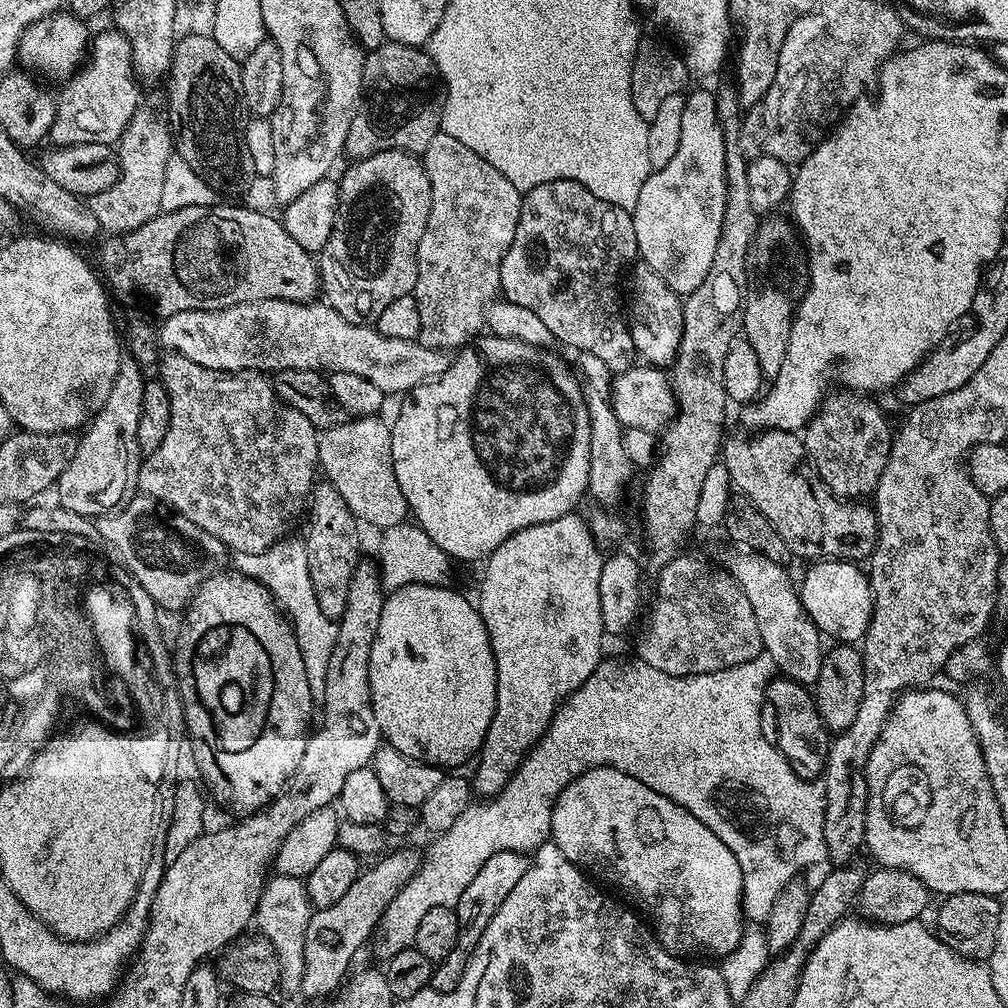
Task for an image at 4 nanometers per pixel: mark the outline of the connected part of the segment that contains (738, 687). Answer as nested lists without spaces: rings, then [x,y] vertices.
[[[762,650],[750,662],[742,662],[738,666],[730,666],[726,670],[707,672],[706,674],[694,674],[693,676],[662,674],[662,670],[654,670],[654,666],[643,662],[635,663],[608,664],[608,662],[602,662],[599,664],[596,672],[590,674],[590,678],[586,678],[583,686],[571,692],[567,700],[560,705],[559,710],[556,711],[554,718],[550,722],[550,726],[544,731],[542,739],[529,750],[528,755],[524,757],[519,768],[505,782],[504,788],[500,792],[497,792],[495,796],[480,802],[484,804],[479,804],[479,802],[473,803],[462,814],[462,818],[458,818],[458,822],[454,822],[454,826],[450,826],[450,830],[439,833],[433,839],[436,841],[429,846],[428,853],[426,851],[423,853],[418,871],[410,878],[410,882],[406,886],[402,886],[402,890],[398,890],[394,902],[390,902],[386,906],[384,917],[381,918],[378,927],[381,957],[387,958],[398,954],[403,948],[413,947],[414,934],[418,934],[418,925],[422,923],[422,918],[426,915],[426,910],[434,910],[434,906],[455,908],[458,898],[462,898],[462,890],[466,890],[466,886],[470,886],[470,882],[474,879],[474,874],[478,874],[478,870],[482,870],[486,858],[491,858],[494,854],[498,854],[502,850],[532,854],[535,853],[536,849],[549,843],[552,834],[552,808],[556,805],[556,799],[562,794],[562,790],[566,790],[566,786],[571,780],[576,779],[576,777],[581,776],[581,774],[588,772],[592,768],[603,768],[605,766],[617,768],[634,778],[638,778],[638,782],[642,782],[646,786],[650,786],[650,790],[654,790],[658,794],[670,798],[675,804],[682,806],[690,814],[694,814],[694,818],[698,818],[698,822],[702,822],[707,828],[714,830],[714,834],[718,834],[718,838],[722,838],[722,842],[726,842],[726,846],[730,846],[730,854],[734,854],[734,858],[738,858],[738,866],[742,866],[744,914],[749,921],[767,921],[770,914],[770,906],[774,906],[774,898],[777,892],[781,892],[791,880],[797,879],[801,875],[799,872],[808,863],[816,864],[820,859],[822,861],[825,859],[824,785],[816,780],[804,780],[788,765],[787,758],[782,755],[775,743],[771,739],[767,740],[764,737],[764,724],[760,721],[760,711],[766,708],[768,684],[778,672],[776,663],[770,654]]]

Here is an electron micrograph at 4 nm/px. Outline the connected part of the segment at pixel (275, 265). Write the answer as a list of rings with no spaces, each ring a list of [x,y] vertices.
[[[218,202],[161,212],[146,222],[146,226],[138,226],[123,234],[112,234],[116,236],[110,237],[100,248],[99,268],[111,295],[124,300],[137,288],[161,308],[161,313],[170,316],[182,310],[222,310],[259,300],[293,300],[299,304],[315,301],[322,285],[313,253],[302,250],[302,246],[286,234],[283,223],[277,217],[275,220],[252,208],[235,208],[232,205],[235,203],[224,203],[228,204]]]

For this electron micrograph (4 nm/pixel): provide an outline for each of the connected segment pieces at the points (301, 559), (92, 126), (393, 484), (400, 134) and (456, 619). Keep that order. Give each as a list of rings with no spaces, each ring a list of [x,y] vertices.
[[[285,538],[262,554],[233,553],[231,560],[233,569],[244,576],[252,577],[265,585],[273,595],[273,599],[289,616],[293,632],[302,653],[303,665],[306,669],[306,680],[310,685],[310,694],[314,702],[322,702],[325,698],[326,673],[329,669],[330,657],[337,645],[339,625],[323,614],[318,598],[314,593],[313,582],[309,574],[308,551],[304,540]]]
[[[115,30],[100,32],[91,37],[90,47],[86,53],[86,63],[67,81],[56,100],[54,122],[48,135],[51,143],[56,146],[66,144],[106,144],[115,145],[126,130],[126,126],[134,118],[137,108],[141,107],[138,77],[132,69],[130,42],[123,34]]]
[[[362,416],[359,418],[349,418],[345,424],[339,424],[333,428],[325,428],[319,433],[318,439],[320,441],[320,458],[318,461],[318,468],[334,486],[334,490],[338,490],[338,494],[342,494],[342,502],[346,502],[346,506],[350,506],[350,510],[356,515],[357,521],[361,525],[367,526],[369,524],[372,528],[383,530],[390,526],[398,526],[405,523],[409,519],[410,513],[408,511],[408,503],[402,494],[402,490],[398,486],[398,478],[394,478],[394,462],[392,461],[392,430],[387,423],[383,424],[383,419],[374,416]]]
[[[385,42],[371,49],[364,58],[364,90],[350,122],[350,130],[346,134],[343,155],[349,156],[347,159],[355,162],[386,150],[422,154],[426,146],[430,146],[430,138],[434,138],[434,134],[442,130],[440,123],[444,113],[445,95],[444,80],[440,76],[438,66],[423,47]]]
[[[407,584],[404,588],[389,591],[384,598],[382,606],[382,622],[378,622],[378,634],[374,638],[374,646],[370,650],[370,690],[372,691],[372,709],[374,718],[380,727],[380,735],[386,741],[387,747],[406,754],[412,760],[421,764],[433,764],[445,770],[456,770],[459,764],[464,764],[468,759],[479,753],[484,745],[486,730],[490,730],[490,722],[494,718],[496,699],[498,698],[498,674],[496,673],[496,659],[494,650],[490,646],[490,638],[486,626],[480,617],[480,609],[472,604],[460,592],[455,592],[452,586],[439,584]]]

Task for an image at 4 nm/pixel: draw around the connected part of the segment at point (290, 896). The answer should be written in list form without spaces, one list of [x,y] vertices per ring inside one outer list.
[[[273,875],[260,891],[260,901],[256,906],[255,927],[260,927],[259,935],[272,945],[272,952],[281,973],[286,974],[286,984],[294,994],[300,992],[300,983],[304,977],[304,939],[306,926],[313,914],[312,903],[304,880],[299,876]]]

